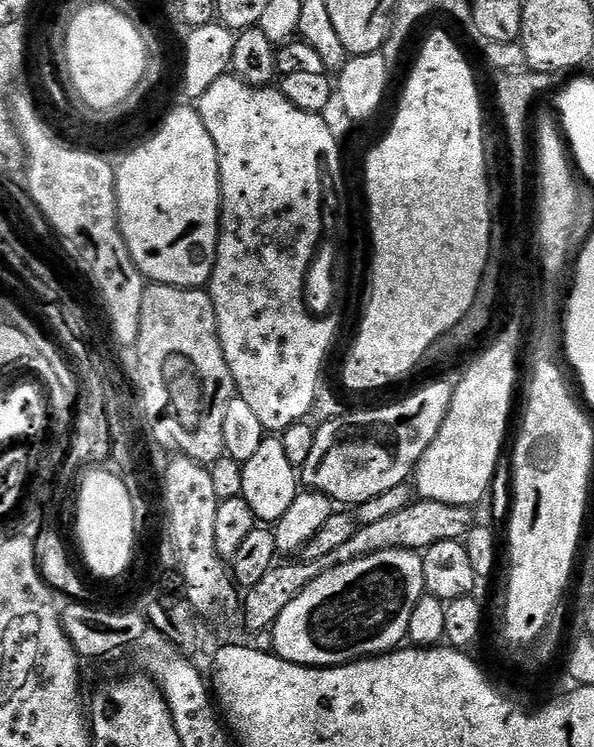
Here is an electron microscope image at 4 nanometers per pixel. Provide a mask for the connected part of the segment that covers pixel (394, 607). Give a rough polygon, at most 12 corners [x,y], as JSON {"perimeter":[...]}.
{"perimeter":[[399,548],[314,578],[275,655],[336,668],[401,647],[426,595]]}

